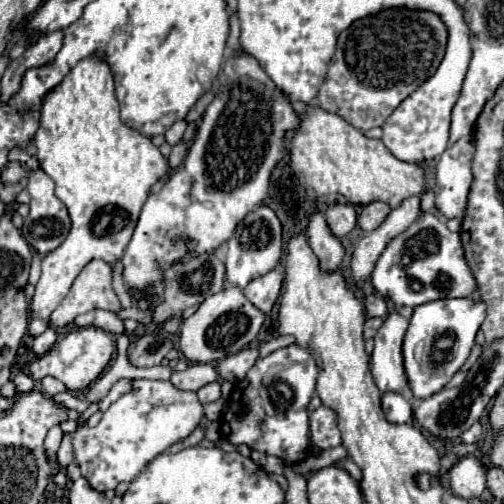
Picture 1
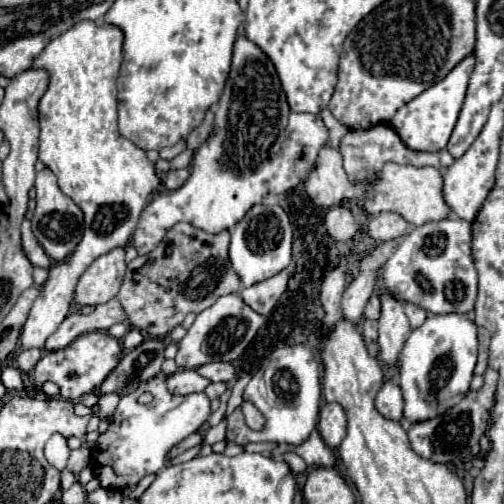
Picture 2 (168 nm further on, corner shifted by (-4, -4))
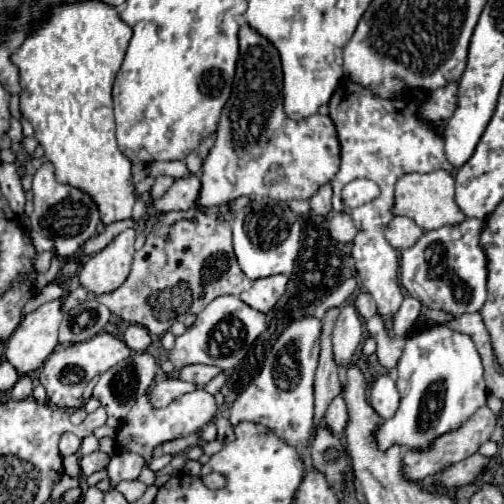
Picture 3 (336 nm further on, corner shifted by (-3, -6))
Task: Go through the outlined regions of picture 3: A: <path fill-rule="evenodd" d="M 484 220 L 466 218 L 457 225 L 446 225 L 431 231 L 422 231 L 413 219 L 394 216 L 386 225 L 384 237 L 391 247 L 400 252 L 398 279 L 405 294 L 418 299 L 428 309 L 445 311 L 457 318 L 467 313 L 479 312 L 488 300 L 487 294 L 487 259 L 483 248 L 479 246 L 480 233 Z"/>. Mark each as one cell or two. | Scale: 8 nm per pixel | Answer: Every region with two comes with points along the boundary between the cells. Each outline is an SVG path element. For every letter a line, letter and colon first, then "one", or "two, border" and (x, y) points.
A: two, border (423, 231), (410, 246), (400, 252)

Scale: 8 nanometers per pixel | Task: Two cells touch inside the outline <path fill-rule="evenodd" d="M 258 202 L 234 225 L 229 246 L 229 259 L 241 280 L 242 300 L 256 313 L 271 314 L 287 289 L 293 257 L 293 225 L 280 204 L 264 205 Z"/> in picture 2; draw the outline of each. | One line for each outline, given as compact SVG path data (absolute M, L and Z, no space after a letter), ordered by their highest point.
M261 201L253 205L229 230L229 259L240 276L242 287L250 287L292 267L293 225L280 204L274 202L274 205L264 205L265 203Z
M283 270L250 287L242 287L239 295L252 310L267 317L275 309L275 305L279 303L279 299L286 291L289 274L290 271Z

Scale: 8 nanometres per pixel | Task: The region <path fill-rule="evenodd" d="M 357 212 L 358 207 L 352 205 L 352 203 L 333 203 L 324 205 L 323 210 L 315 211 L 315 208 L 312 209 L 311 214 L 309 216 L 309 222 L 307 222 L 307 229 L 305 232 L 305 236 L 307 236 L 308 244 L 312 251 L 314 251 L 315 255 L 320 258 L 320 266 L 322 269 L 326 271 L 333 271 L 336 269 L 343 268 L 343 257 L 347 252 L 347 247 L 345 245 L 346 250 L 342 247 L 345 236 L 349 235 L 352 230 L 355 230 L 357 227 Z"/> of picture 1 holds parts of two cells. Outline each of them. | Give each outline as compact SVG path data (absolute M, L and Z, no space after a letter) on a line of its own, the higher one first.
M352 203L327 204L324 205L323 211L330 232L341 241L344 241L345 236L357 227L358 207Z
M315 208L312 209L309 222L307 222L305 236L307 236L308 244L312 251L320 258L322 269L333 271L343 268L343 257L345 257L347 247L345 245L346 250L344 250L344 247L342 247L342 244L344 244L343 241L339 240L339 237L336 237L330 232L328 223L326 223L325 212L322 209L320 211L315 211Z

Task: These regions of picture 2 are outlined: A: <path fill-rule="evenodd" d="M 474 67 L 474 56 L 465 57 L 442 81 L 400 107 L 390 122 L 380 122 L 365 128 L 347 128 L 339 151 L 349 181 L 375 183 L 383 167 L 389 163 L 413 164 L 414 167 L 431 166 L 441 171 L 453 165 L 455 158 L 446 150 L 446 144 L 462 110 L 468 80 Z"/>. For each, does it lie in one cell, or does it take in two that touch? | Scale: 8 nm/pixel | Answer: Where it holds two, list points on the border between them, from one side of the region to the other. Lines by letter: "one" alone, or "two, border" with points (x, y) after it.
A: two, border (390, 122), (401, 140), (408, 147), (427, 151), (445, 150)

